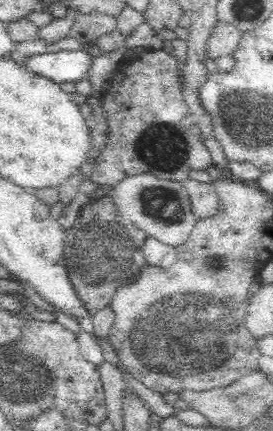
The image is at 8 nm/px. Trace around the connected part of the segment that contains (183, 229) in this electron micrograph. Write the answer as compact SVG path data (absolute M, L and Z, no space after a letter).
M139 174L114 185L109 196L125 220L140 231L143 230L148 237L170 247L176 248L186 243L197 225L190 199L180 182L160 180L151 174Z

